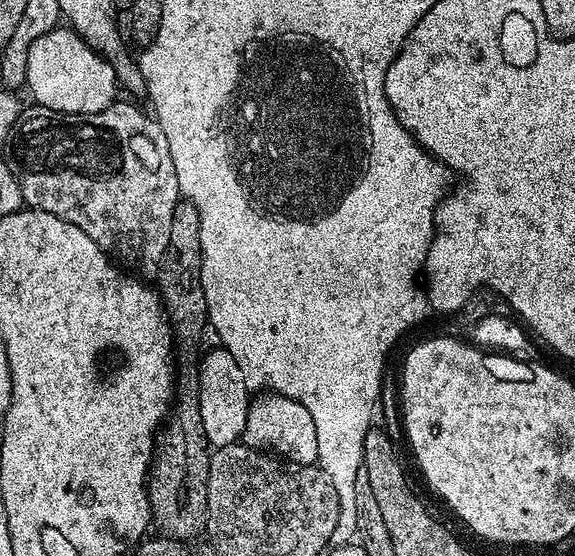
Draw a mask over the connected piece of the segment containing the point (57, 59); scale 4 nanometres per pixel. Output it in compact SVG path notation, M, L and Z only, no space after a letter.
M60 27L41 35L29 47L26 92L35 96L35 105L58 113L96 113L117 100L115 72L109 62L93 51L70 27Z

